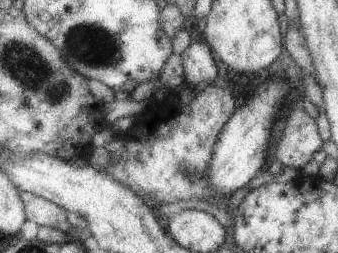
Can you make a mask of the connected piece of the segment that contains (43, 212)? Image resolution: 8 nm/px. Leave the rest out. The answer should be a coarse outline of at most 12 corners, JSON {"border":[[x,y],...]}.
{"border":[[20,193],[28,221],[68,235],[66,211],[34,193]]}

